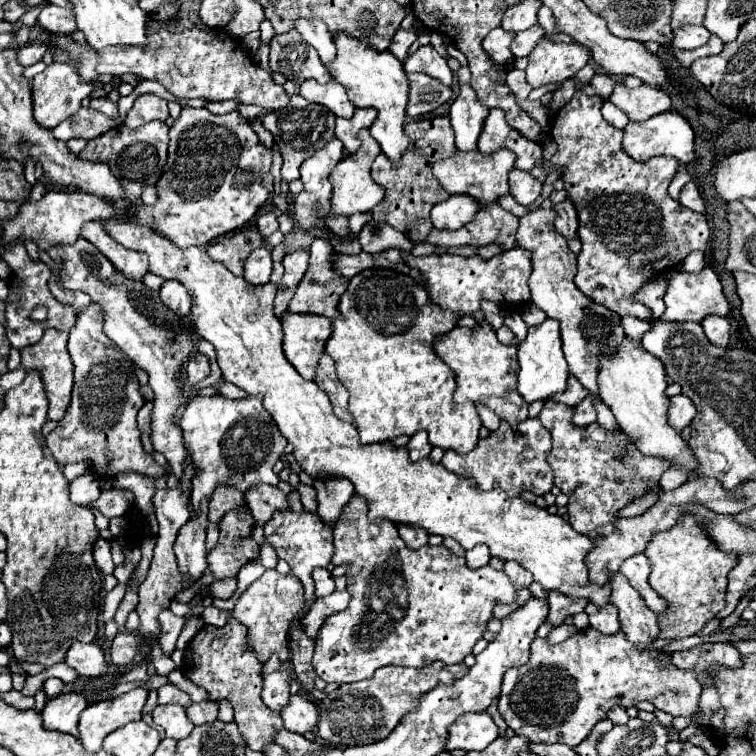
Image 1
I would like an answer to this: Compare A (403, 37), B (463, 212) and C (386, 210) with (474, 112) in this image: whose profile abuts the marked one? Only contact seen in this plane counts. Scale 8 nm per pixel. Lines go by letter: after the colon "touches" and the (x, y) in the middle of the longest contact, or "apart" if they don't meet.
A: apart
B: apart
C: touches (453, 132)

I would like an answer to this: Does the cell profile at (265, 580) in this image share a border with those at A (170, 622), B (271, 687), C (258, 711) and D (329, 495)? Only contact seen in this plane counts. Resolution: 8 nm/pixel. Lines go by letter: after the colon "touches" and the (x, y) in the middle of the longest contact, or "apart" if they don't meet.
A: apart
B: touches (277, 657)
C: touches (246, 639)
D: apart

